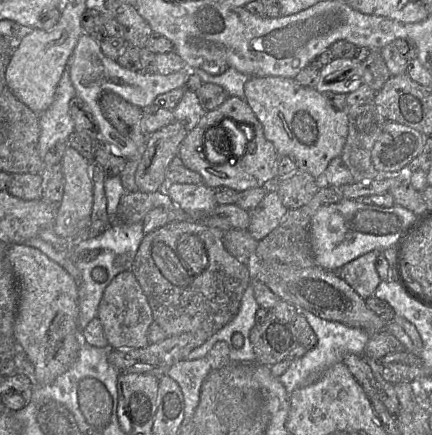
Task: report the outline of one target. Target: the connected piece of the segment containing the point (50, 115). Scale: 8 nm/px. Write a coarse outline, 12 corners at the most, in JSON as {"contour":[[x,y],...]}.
{"contour":[[67,64],[52,104],[38,116],[38,154],[67,142],[75,131],[75,89]]}

